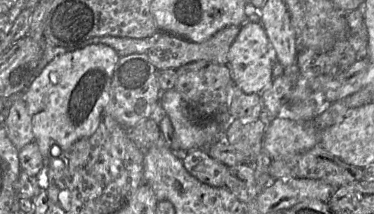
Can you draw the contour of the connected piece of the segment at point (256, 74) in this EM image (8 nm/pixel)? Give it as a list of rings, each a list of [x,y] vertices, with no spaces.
[[[248,20],[244,22],[228,53],[227,64],[234,84],[246,94],[260,94],[272,83],[273,67],[276,62],[276,52],[263,25]]]

